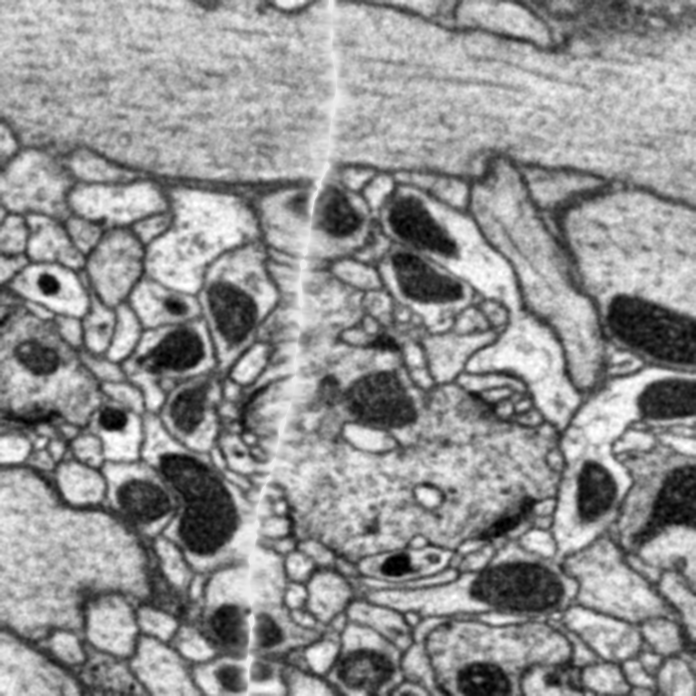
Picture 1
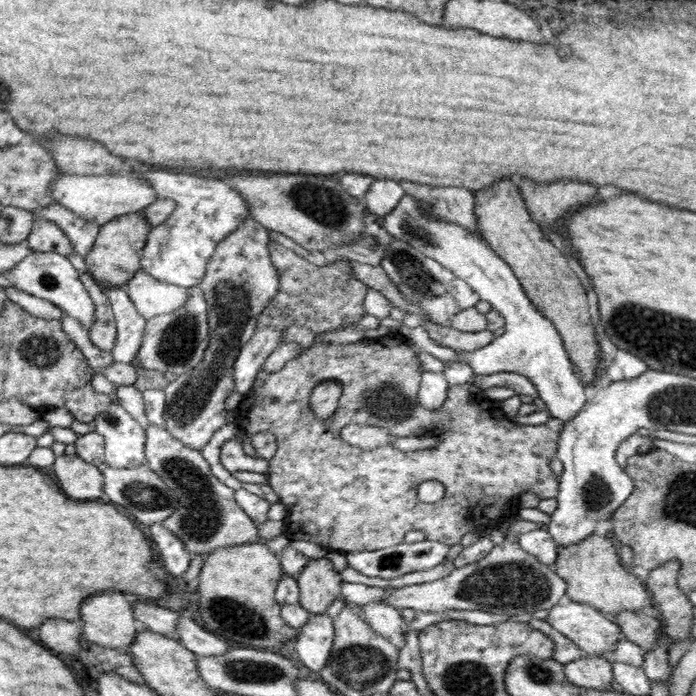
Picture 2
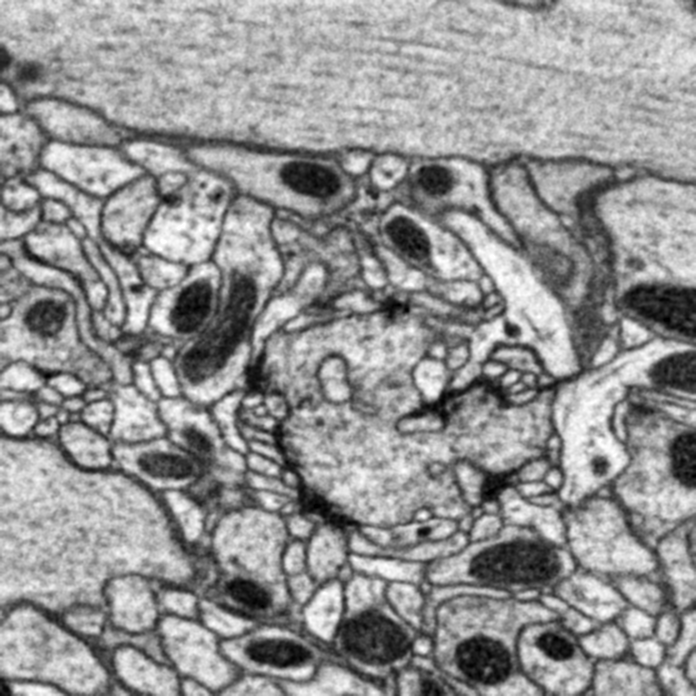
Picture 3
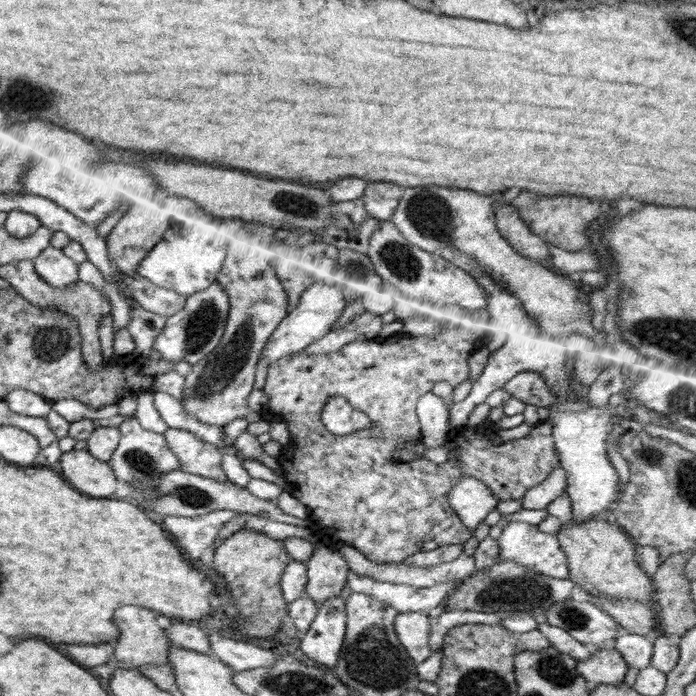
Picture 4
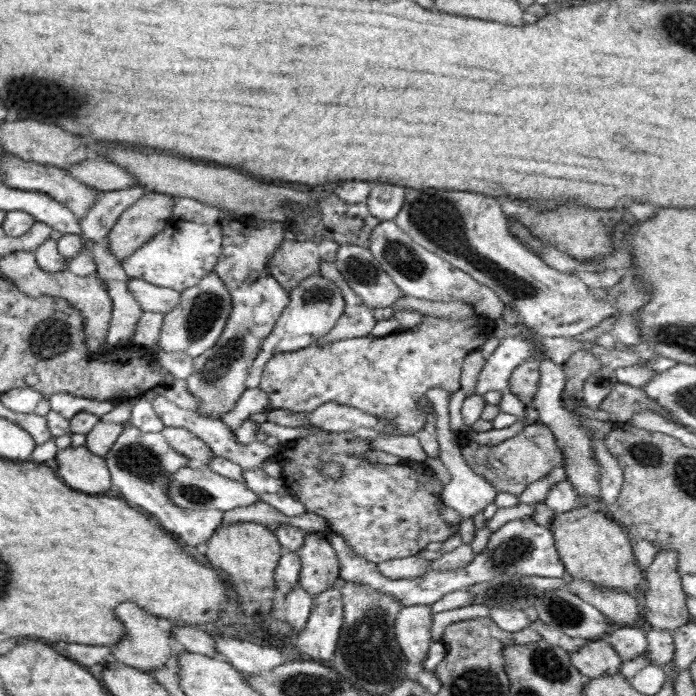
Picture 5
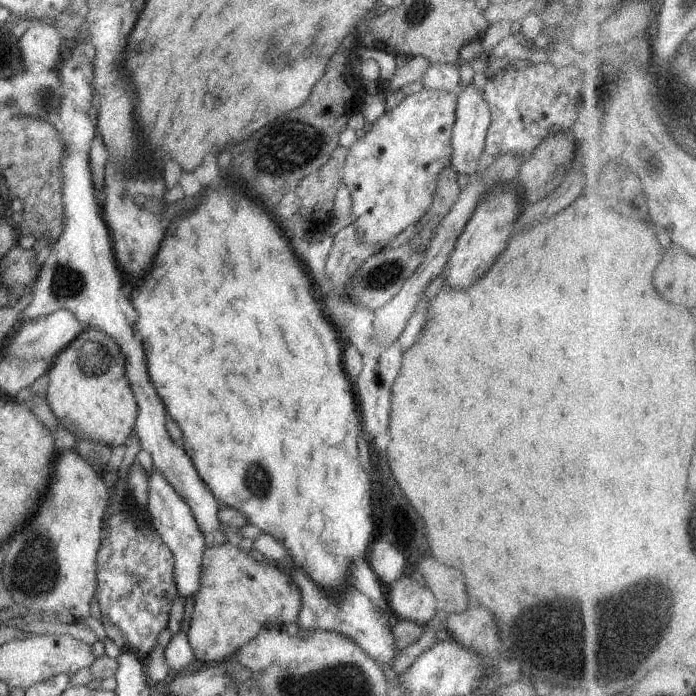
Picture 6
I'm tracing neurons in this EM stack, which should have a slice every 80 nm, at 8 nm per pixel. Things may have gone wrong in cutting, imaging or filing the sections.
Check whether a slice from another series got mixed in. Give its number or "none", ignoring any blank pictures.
6

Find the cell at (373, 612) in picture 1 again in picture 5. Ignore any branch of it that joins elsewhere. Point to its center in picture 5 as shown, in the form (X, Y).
(414, 625)

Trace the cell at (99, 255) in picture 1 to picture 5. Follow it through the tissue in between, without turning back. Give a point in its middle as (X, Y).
(152, 214)

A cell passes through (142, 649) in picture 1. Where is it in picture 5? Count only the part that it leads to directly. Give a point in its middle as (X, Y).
(214, 685)

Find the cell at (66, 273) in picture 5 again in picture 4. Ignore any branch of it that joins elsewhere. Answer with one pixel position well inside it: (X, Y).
(82, 302)

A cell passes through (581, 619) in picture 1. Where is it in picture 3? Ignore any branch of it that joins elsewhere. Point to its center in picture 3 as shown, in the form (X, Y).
(592, 596)

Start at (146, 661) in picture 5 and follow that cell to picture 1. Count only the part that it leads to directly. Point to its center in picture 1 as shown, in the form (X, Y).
(112, 625)

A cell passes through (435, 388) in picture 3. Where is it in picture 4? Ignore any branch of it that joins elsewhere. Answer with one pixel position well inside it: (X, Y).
(432, 412)

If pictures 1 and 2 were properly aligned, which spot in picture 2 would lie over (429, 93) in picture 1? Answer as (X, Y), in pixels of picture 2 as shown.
(424, 98)

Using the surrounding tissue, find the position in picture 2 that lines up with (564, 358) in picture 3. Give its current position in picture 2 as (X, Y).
(565, 386)

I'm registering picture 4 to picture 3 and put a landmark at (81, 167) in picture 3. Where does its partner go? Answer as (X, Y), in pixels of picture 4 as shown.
(84, 195)

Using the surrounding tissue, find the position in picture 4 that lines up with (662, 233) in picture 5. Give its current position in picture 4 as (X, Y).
(657, 231)

